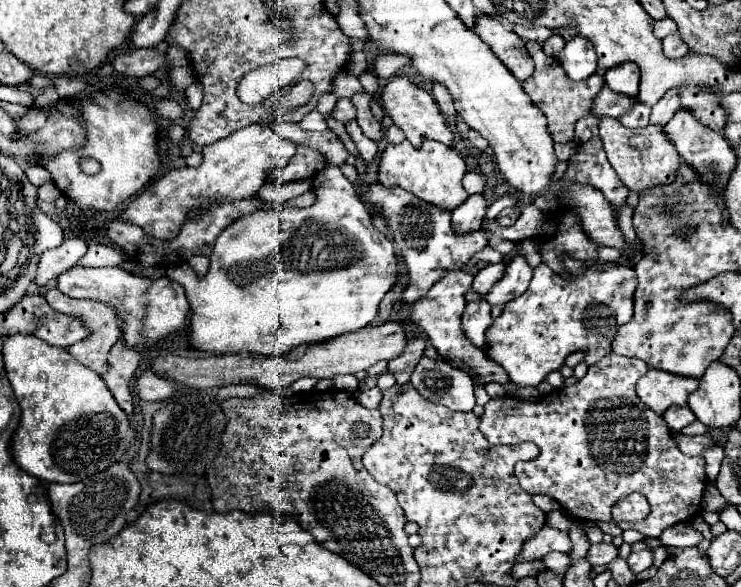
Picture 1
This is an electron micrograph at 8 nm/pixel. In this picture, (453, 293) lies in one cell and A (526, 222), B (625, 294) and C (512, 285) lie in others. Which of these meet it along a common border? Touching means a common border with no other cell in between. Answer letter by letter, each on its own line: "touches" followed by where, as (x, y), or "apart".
A: apart
B: touches (501, 367)
C: apart

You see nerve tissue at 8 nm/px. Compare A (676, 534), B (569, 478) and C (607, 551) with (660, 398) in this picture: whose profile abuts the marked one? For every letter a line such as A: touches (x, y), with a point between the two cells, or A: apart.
A: apart
B: touches (640, 398)
C: apart

